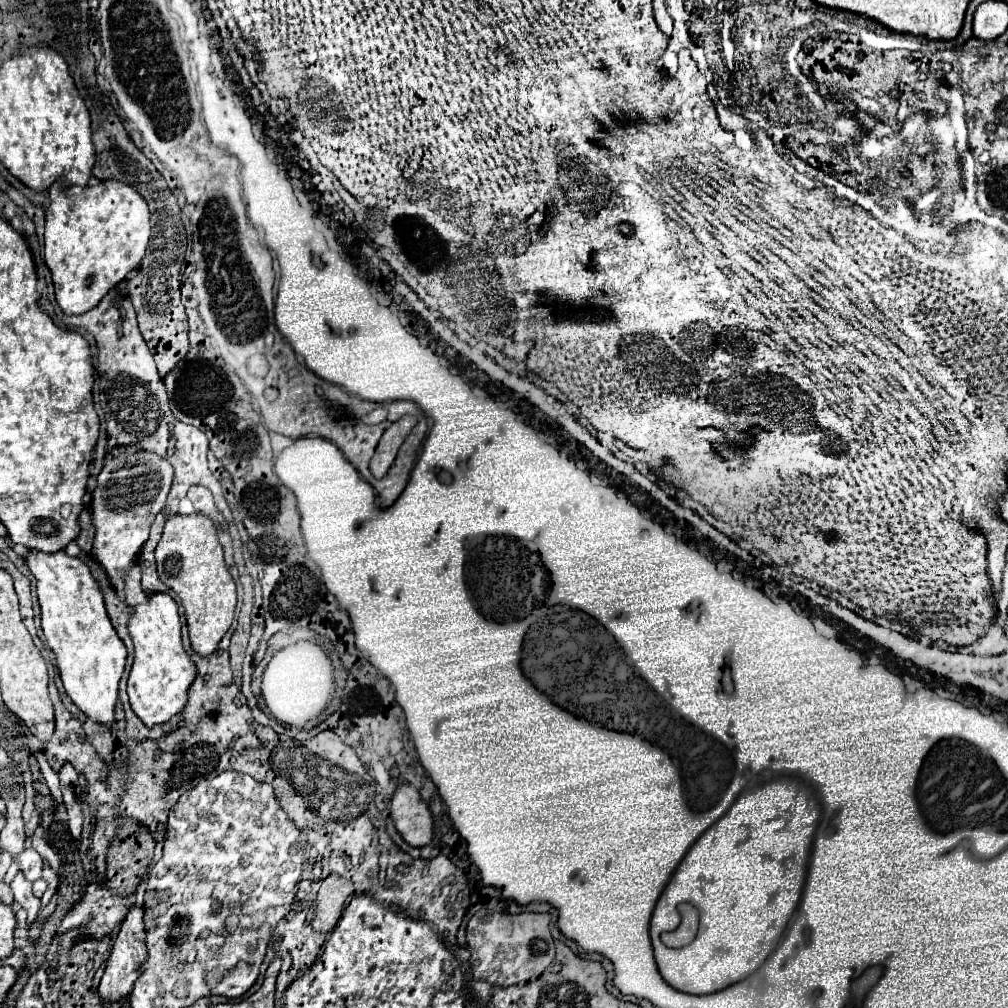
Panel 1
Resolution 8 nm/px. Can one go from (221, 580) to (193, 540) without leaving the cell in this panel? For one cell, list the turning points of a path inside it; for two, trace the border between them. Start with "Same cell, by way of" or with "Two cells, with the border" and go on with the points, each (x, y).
Same cell, by way of (217, 581), (213, 571)

